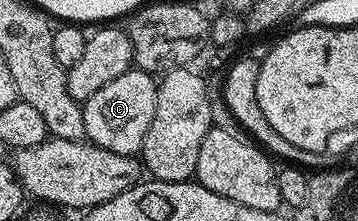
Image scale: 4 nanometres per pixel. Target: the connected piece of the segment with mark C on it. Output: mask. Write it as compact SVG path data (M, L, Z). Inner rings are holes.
M131 66L124 74L120 74L120 78L112 78L108 86L100 86L100 90L96 90L96 94L89 96L82 104L86 140L104 150L112 150L112 154L138 156L144 146L144 138L148 134L148 126L152 126L152 118L156 114L157 93L155 77L137 66Z

